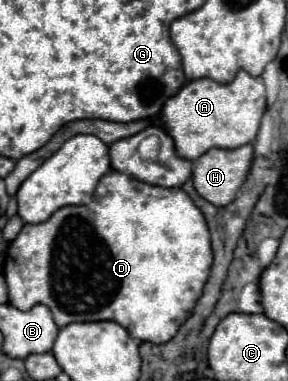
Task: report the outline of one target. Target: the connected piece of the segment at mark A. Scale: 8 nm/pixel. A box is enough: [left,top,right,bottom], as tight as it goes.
[161,71,267,161]

